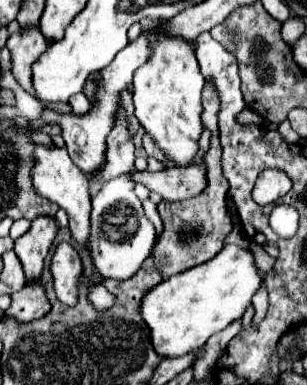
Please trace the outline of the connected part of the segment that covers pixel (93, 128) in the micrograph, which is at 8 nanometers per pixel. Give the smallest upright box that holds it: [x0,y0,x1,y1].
[30,29,151,179]

